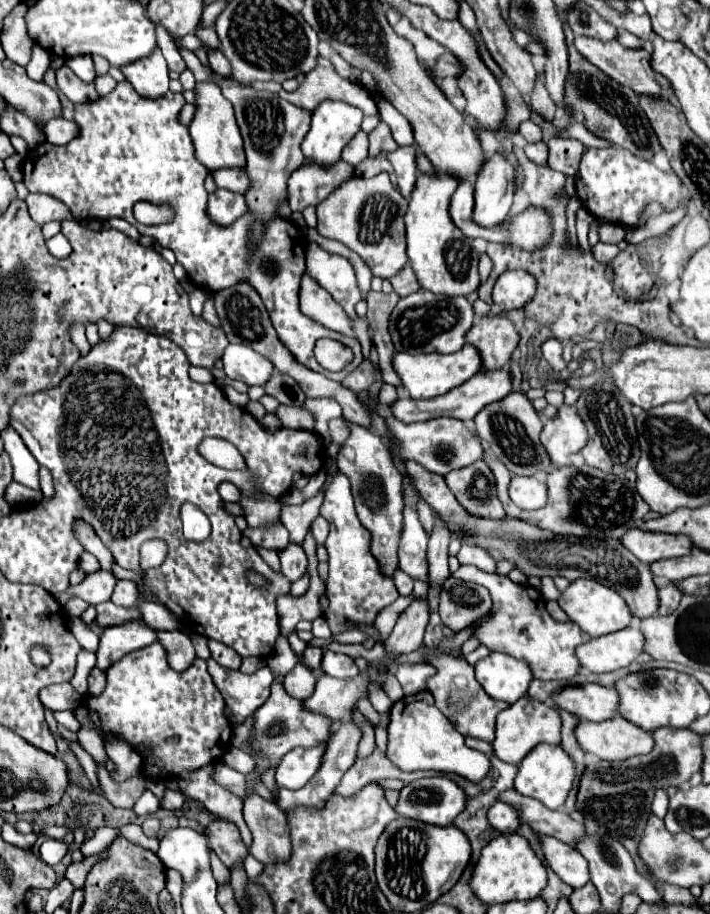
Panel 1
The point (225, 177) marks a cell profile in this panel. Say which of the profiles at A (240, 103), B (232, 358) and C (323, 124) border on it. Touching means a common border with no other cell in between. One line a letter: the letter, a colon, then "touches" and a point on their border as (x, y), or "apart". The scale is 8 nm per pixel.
A: touches (250, 178)
B: apart
C: apart

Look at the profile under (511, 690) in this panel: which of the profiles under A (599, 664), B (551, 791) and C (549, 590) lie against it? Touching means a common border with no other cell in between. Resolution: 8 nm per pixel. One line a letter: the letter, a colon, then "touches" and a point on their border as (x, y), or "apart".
A: apart
B: apart
C: apart

